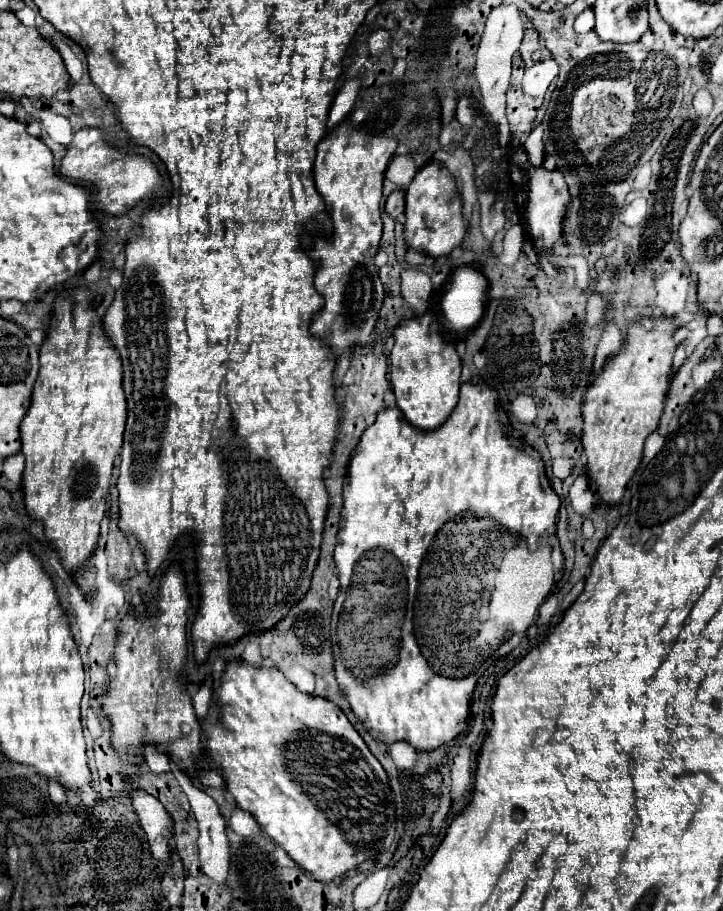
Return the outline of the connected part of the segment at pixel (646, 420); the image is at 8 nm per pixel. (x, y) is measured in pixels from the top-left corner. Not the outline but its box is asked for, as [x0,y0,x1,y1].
[582,315,678,503]

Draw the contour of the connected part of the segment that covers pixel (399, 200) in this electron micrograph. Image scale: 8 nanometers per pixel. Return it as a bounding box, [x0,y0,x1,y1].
[386,191,404,217]

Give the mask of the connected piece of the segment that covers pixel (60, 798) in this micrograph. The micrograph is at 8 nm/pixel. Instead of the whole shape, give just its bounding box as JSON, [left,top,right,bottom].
[48,781,67,804]

